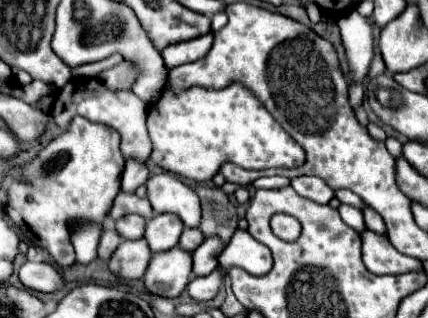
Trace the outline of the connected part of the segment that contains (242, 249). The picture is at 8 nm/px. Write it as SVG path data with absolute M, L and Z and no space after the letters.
M237 229L234 232L230 244L218 256L218 262L226 270L230 266L238 266L238 268L244 268L246 272L250 272L254 276L262 276L268 270L272 270L270 250L242 229Z

